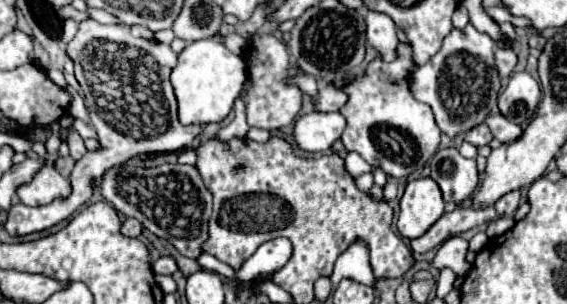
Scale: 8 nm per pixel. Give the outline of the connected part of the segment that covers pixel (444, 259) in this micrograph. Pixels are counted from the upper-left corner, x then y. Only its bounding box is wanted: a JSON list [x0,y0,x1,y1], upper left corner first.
[431,235,471,275]

